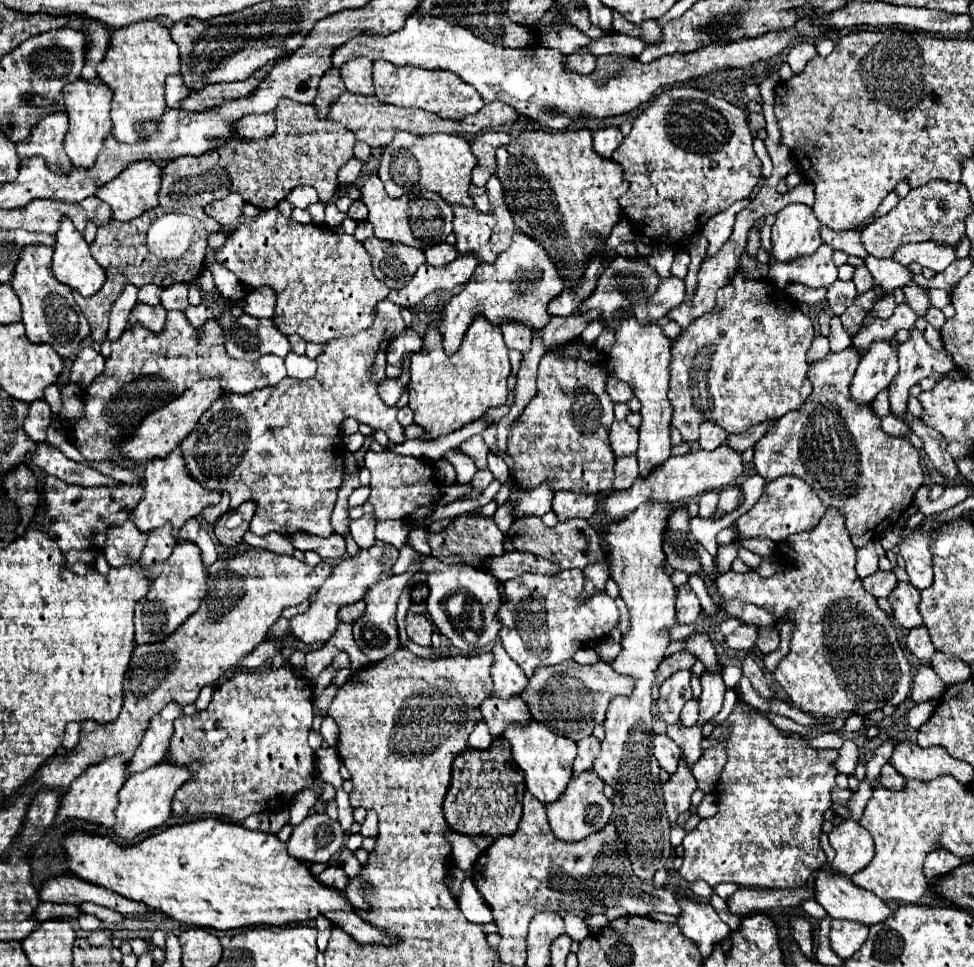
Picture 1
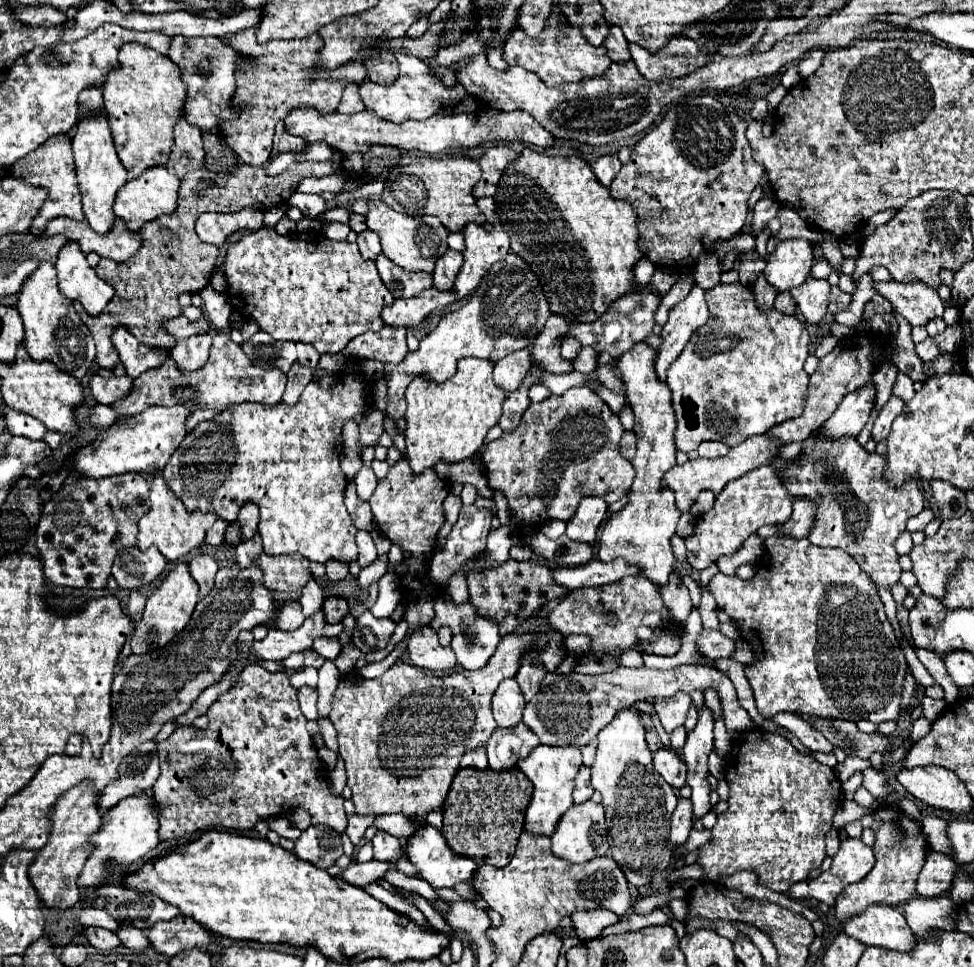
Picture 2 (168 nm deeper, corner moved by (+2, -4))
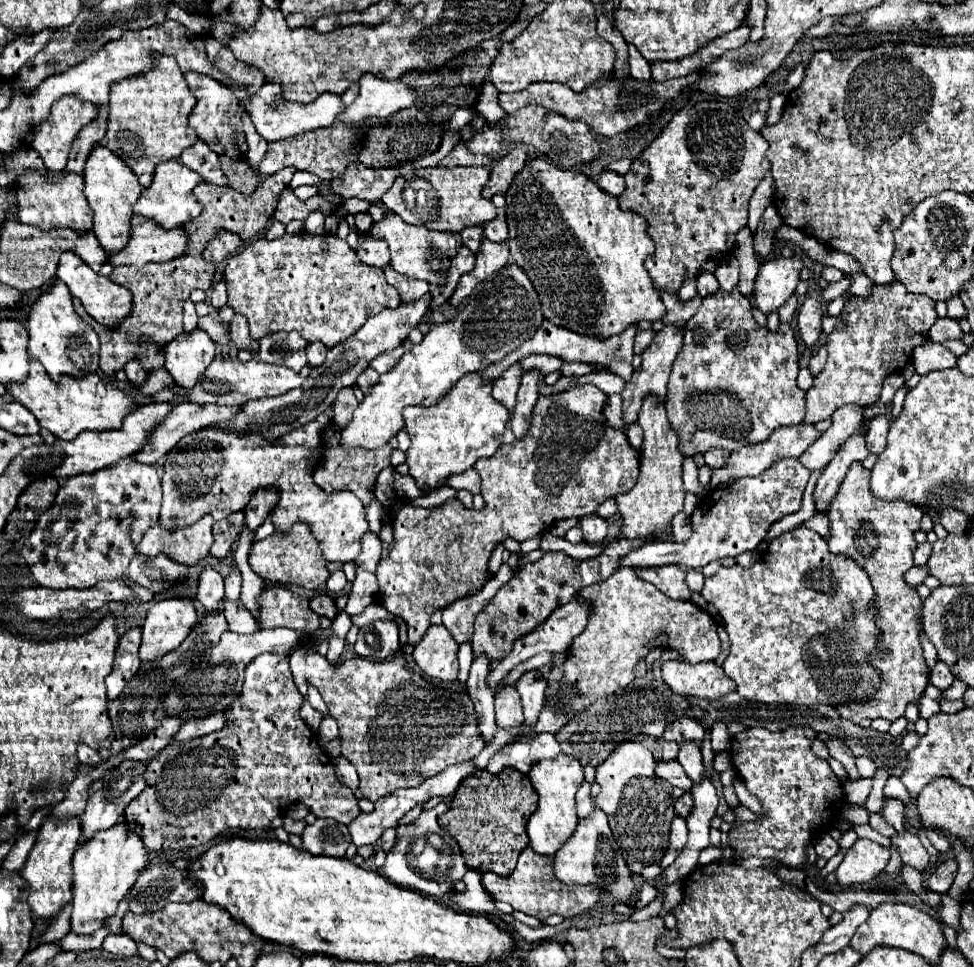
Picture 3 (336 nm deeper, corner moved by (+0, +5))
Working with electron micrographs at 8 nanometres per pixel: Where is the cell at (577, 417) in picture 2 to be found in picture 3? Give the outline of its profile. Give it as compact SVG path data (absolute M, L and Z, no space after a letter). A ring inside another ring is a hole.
M574 385L558 395L540 395L532 411L532 425L524 439L502 443L492 457L482 457L474 465L482 481L480 492L486 499L486 507L482 511L470 511L458 499L448 499L430 509L416 507L410 501L394 501L388 507L394 529L394 547L378 563L376 577L382 605L392 615L406 621L410 645L416 645L422 639L436 609L444 609L456 597L482 589L488 579L490 553L496 543L506 539L506 535L520 543L530 537L538 537L548 531L554 521L590 515L606 497L628 493L636 485L638 451L630 447L624 431L614 429L604 421L602 409L606 399L608 395L594 385Z

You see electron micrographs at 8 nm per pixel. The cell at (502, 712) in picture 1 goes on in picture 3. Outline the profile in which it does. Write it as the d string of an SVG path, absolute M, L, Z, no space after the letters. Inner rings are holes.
M536 733L534 737L522 737L506 743L498 753L490 757L488 771L500 773L504 767L514 767L528 773L530 765L540 759L554 759L560 753L560 743L552 733Z

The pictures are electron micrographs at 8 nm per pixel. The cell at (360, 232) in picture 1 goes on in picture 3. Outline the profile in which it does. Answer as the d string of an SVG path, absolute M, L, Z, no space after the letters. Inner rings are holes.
M360 233L360 243L358 243L358 257L362 263L376 265L384 269L390 263L390 251L384 241L378 237L372 237L370 233Z

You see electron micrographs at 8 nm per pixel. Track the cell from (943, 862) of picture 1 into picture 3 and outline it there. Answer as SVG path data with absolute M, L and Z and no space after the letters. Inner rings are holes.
M954 859L940 861L932 869L932 873L930 873L928 881L926 881L928 889L930 891L936 891L936 893L946 893L950 889L950 885L952 885L954 877L956 877L956 871L958 871L958 863Z

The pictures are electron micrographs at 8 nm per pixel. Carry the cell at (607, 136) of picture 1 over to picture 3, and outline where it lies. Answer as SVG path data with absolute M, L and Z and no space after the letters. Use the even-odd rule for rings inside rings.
M604 169L598 177L598 185L600 189L604 189L606 193L618 197L622 191L624 191L624 177L616 171L610 171L610 169Z

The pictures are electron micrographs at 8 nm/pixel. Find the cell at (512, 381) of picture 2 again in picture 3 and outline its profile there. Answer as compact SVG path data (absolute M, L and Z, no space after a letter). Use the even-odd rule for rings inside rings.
M516 363L512 365L512 369L506 369L496 381L494 381L494 389L492 389L492 397L500 403L504 403L508 407L508 411L512 413L512 407L516 403L516 389L520 387L520 377L522 377L522 365Z

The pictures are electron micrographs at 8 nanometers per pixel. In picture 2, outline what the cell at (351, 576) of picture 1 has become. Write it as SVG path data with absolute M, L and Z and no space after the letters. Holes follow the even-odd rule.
M318 610L314 616L306 618L306 622L294 630L294 632L280 632L270 628L268 636L260 642L254 640L252 650L246 652L242 650L240 642L234 644L236 652L238 652L238 660L246 658L250 662L260 662L260 660L284 660L288 658L292 652L302 652L308 650L312 646L312 642L320 636L340 636L344 632L342 624L326 624L324 622L324 614L322 610Z

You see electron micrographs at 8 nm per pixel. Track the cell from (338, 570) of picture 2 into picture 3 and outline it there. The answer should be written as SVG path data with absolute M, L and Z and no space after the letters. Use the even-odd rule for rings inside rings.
M342 569L330 573L330 577L328 577L328 581L326 581L328 593L330 593L330 595L338 595L338 593L346 587L346 583L348 583L348 581L346 581L346 575L344 575Z

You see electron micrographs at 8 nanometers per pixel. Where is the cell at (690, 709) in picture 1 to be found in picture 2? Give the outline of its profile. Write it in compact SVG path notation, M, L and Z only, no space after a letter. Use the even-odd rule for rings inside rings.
M684 728L674 730L674 732L670 734L670 750L672 750L672 752L680 752L682 746L684 746L684 742L686 742L686 730L684 730Z

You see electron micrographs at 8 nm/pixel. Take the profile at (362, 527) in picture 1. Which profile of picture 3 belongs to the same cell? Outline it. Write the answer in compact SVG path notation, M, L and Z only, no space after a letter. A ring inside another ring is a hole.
M368 531L364 537L362 537L362 551L360 555L356 557L356 565L364 571L376 571L376 565L380 561L380 555L382 555L382 541L378 539L376 533Z

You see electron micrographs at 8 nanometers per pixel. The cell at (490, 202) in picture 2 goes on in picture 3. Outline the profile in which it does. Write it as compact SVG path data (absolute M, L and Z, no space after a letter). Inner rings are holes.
M496 194L491 198L491 202L497 208L496 219L488 221L488 225L484 225L484 235L490 241L504 241L508 237L508 229L506 229L506 201L503 194Z

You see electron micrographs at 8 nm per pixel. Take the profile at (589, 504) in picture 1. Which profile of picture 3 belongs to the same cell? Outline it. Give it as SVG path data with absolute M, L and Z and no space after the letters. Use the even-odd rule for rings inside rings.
M592 513L588 517L580 517L578 525L582 529L586 543L602 543L608 535L608 521L596 513Z

